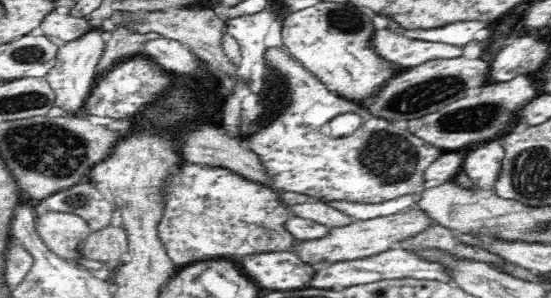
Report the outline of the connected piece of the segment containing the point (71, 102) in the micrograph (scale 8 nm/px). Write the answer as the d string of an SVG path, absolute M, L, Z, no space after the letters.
M90 28L89 32L67 42L66 46L59 47L56 64L44 77L56 94L54 107L65 110L67 116L75 116L84 110L85 100L91 94L94 81L97 79L96 68L106 47L107 36L100 28Z

